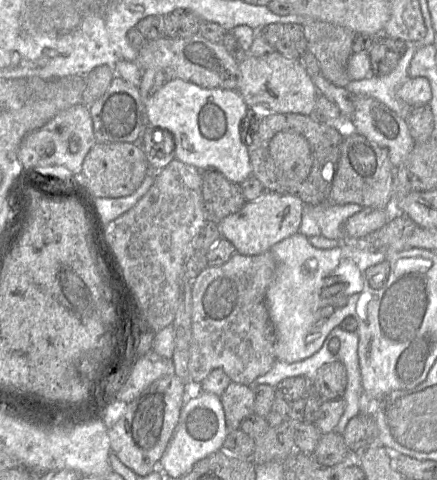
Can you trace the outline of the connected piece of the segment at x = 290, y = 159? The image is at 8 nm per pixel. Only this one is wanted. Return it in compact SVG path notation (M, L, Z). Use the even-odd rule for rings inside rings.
M295 131L277 133L271 140L269 152L276 166L288 178L301 182L312 167L312 155L307 139Z

